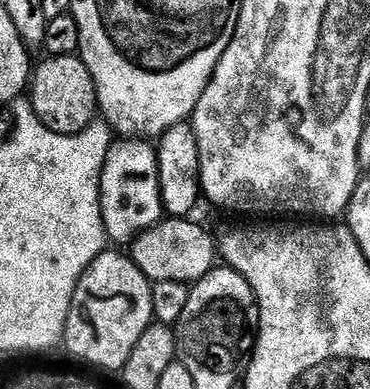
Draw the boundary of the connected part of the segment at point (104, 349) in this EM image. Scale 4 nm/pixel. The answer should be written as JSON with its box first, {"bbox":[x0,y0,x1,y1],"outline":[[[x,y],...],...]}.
{"bbox":[63,248,154,372],"outline":[[[106,248],[85,269],[75,288],[65,325],[63,346],[66,346],[79,361],[86,362],[89,366],[119,372],[127,364],[127,356],[131,356],[131,348],[139,344],[139,336],[143,336],[143,332],[154,321],[154,318],[153,287],[149,278],[134,264],[128,253]]]}

